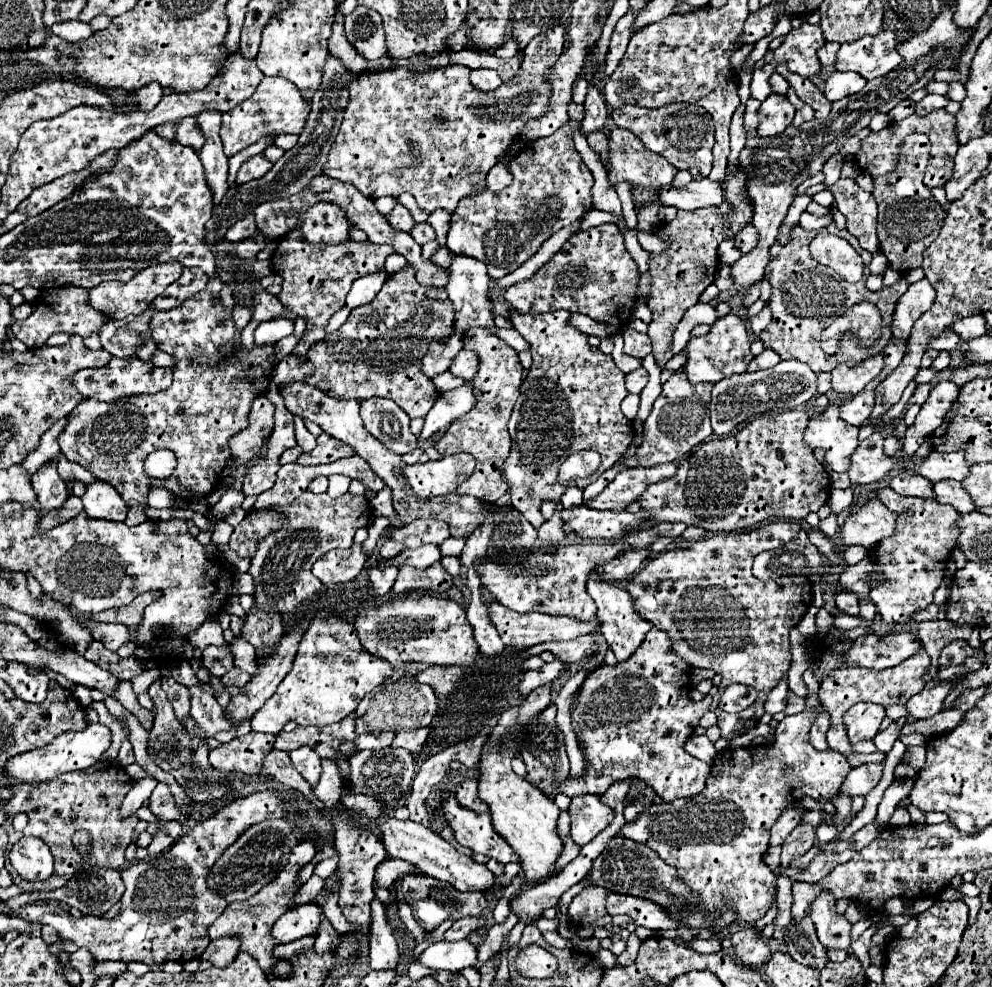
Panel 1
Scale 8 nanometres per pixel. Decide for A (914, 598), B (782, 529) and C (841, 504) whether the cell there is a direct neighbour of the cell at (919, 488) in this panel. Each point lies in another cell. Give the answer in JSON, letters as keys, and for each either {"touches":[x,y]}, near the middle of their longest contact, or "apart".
{"A":{"touches":[909,495]},"B":"apart","C":"apart"}

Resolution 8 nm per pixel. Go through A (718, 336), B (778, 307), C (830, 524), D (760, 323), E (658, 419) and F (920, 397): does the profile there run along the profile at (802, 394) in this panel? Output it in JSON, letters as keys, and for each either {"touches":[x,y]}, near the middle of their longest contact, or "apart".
{"A":{"touches":[729,375]},"B":{"touches":[802,362]},"C":"apart","D":"apart","E":{"touches":[709,412]},"F":"apart"}

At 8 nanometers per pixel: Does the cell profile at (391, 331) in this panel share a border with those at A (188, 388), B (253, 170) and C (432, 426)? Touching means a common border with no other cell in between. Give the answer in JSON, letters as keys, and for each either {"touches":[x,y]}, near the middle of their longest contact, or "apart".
{"A":{"touches":[271,371]},"B":"apart","C":{"touches":[432,406]}}

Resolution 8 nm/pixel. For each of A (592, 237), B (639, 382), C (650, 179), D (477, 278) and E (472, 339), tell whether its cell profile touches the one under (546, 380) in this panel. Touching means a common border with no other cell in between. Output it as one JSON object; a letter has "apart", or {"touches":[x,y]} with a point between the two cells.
{"A":{"touches":[541,312]},"B":{"touches":[625,384]},"C":"apart","D":{"touches":[522,337]},"E":{"touches":[509,433]}}

